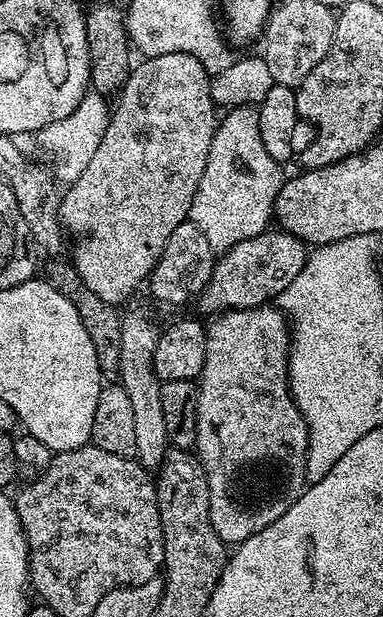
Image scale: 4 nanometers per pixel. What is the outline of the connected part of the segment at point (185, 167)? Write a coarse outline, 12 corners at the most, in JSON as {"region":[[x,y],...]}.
{"region":[[176,48],[136,63],[61,194],[99,300],[142,289],[219,123]]}

